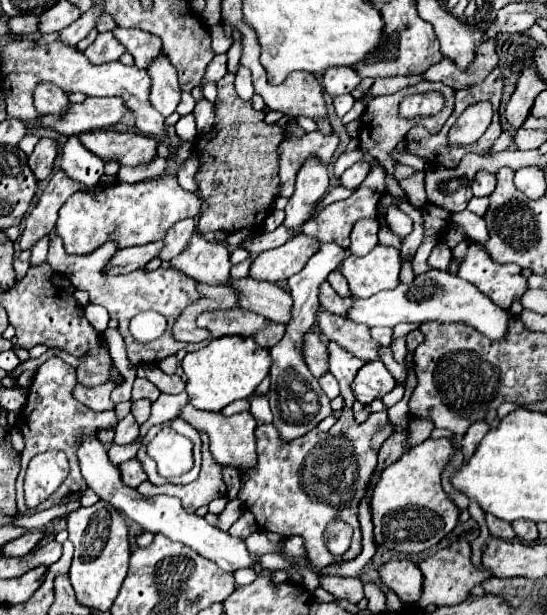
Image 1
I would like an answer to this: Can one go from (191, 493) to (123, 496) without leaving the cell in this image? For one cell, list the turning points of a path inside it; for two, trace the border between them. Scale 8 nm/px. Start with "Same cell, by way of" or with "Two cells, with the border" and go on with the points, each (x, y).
Two cells, with the border (137, 489), (140, 494), (149, 497), (157, 495), (178, 497), (181, 500), (182, 506), (188, 512), (195, 513)

